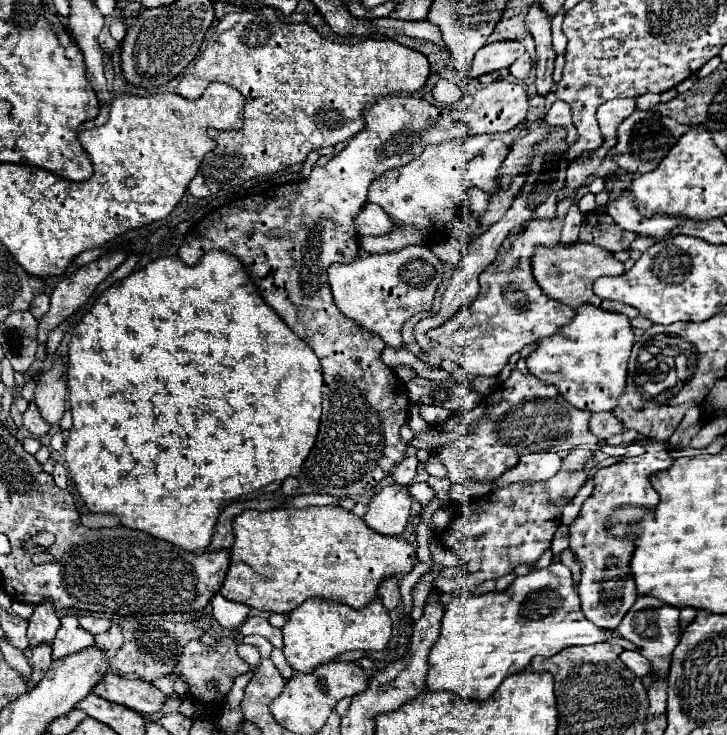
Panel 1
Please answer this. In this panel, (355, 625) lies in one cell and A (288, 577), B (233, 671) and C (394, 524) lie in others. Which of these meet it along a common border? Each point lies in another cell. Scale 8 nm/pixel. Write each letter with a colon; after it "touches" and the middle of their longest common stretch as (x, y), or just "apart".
A: touches (336, 601)
B: apart
C: apart

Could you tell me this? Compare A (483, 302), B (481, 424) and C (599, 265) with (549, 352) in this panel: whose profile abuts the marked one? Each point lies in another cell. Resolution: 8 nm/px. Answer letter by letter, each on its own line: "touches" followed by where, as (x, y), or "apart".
A: touches (560, 329)
B: touches (559, 393)
C: touches (604, 308)

